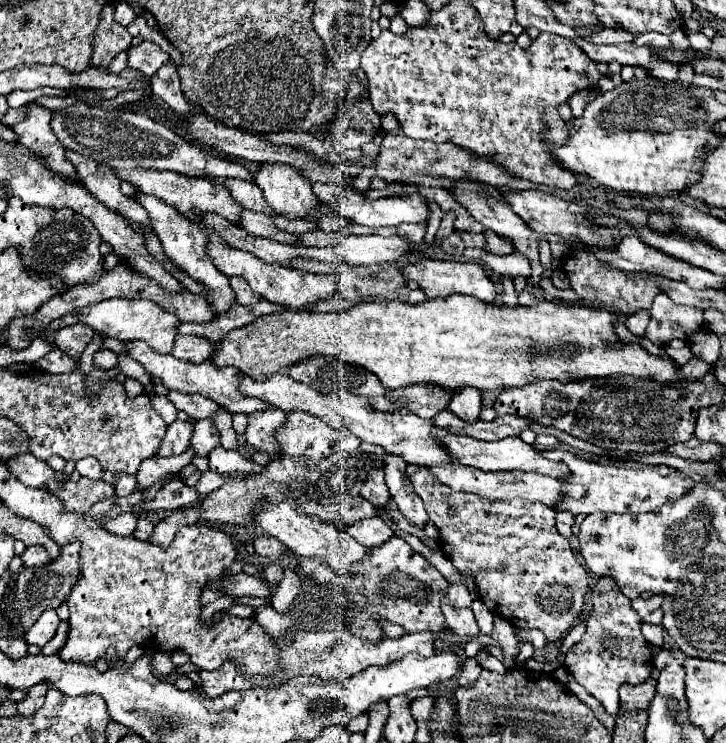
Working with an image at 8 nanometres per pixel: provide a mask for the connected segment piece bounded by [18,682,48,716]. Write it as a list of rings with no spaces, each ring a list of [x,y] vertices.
[[[44,682],[32,686],[32,688],[28,690],[26,700],[24,700],[24,702],[18,702],[18,712],[20,712],[20,716],[32,716],[32,714],[36,714],[36,710],[40,710],[42,704],[44,704],[46,692],[48,692],[48,684],[44,684]]]

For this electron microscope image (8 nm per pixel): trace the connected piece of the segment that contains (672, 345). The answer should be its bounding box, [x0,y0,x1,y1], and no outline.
[665,339,693,366]

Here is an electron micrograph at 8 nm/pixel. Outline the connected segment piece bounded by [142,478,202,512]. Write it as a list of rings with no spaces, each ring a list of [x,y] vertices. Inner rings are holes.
[[[174,478],[168,484],[164,484],[164,488],[156,494],[156,498],[152,498],[150,502],[144,502],[142,506],[154,512],[156,510],[172,512],[172,510],[196,506],[200,502],[202,502],[202,496],[198,496],[196,488],[188,488],[182,478]]]

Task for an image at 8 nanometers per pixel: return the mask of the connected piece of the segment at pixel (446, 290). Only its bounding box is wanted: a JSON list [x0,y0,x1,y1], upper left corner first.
[402,258,496,302]

